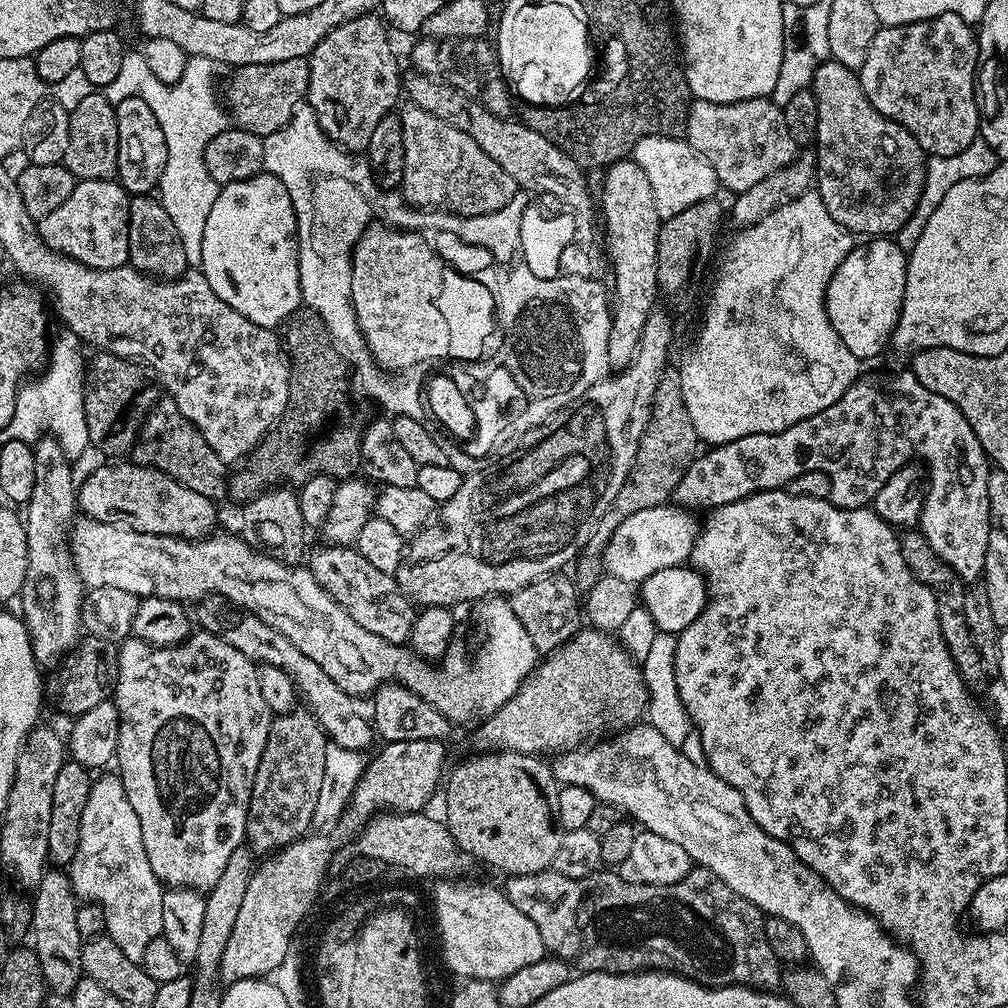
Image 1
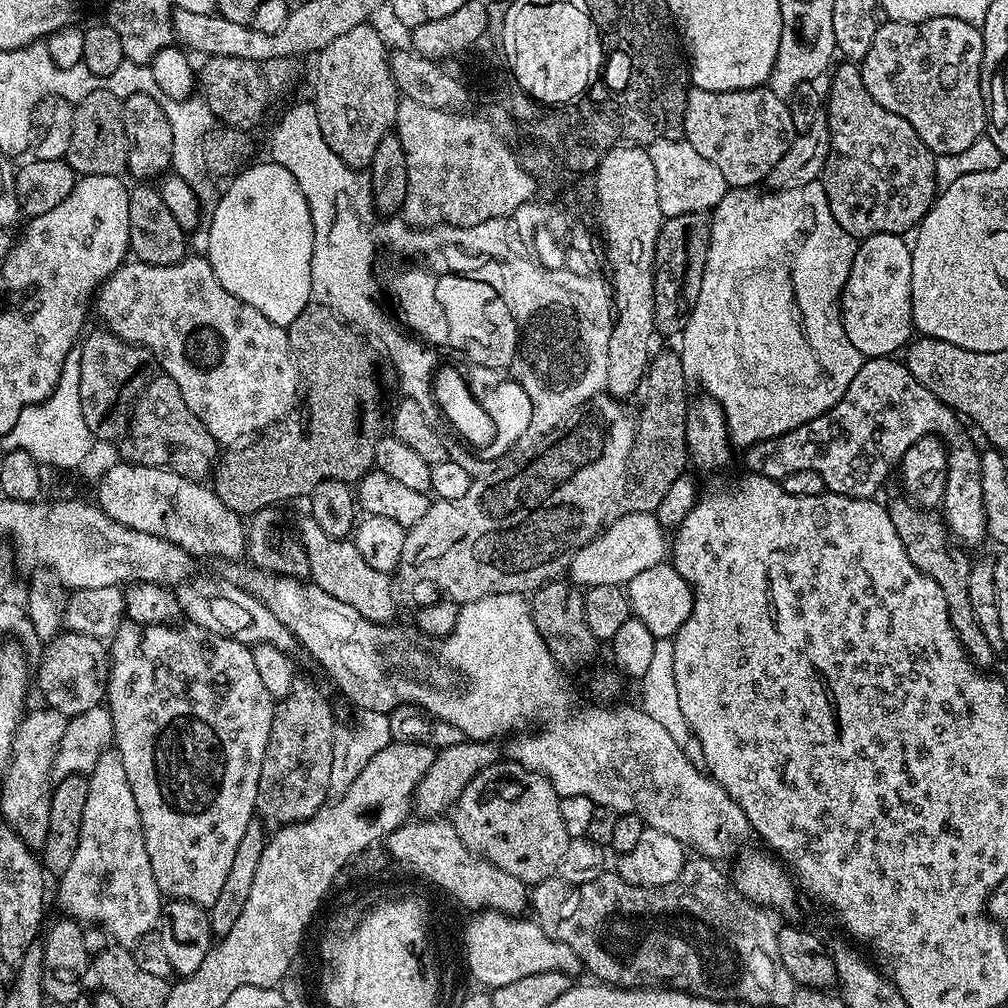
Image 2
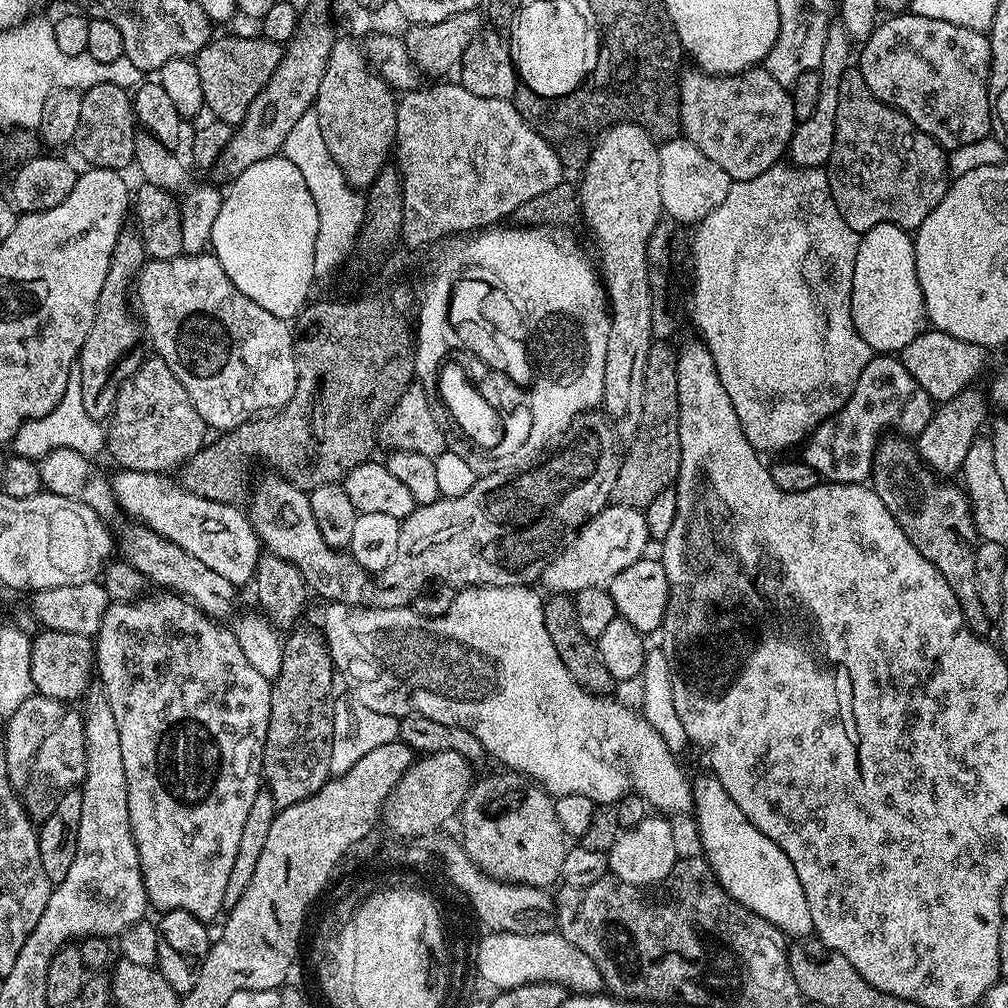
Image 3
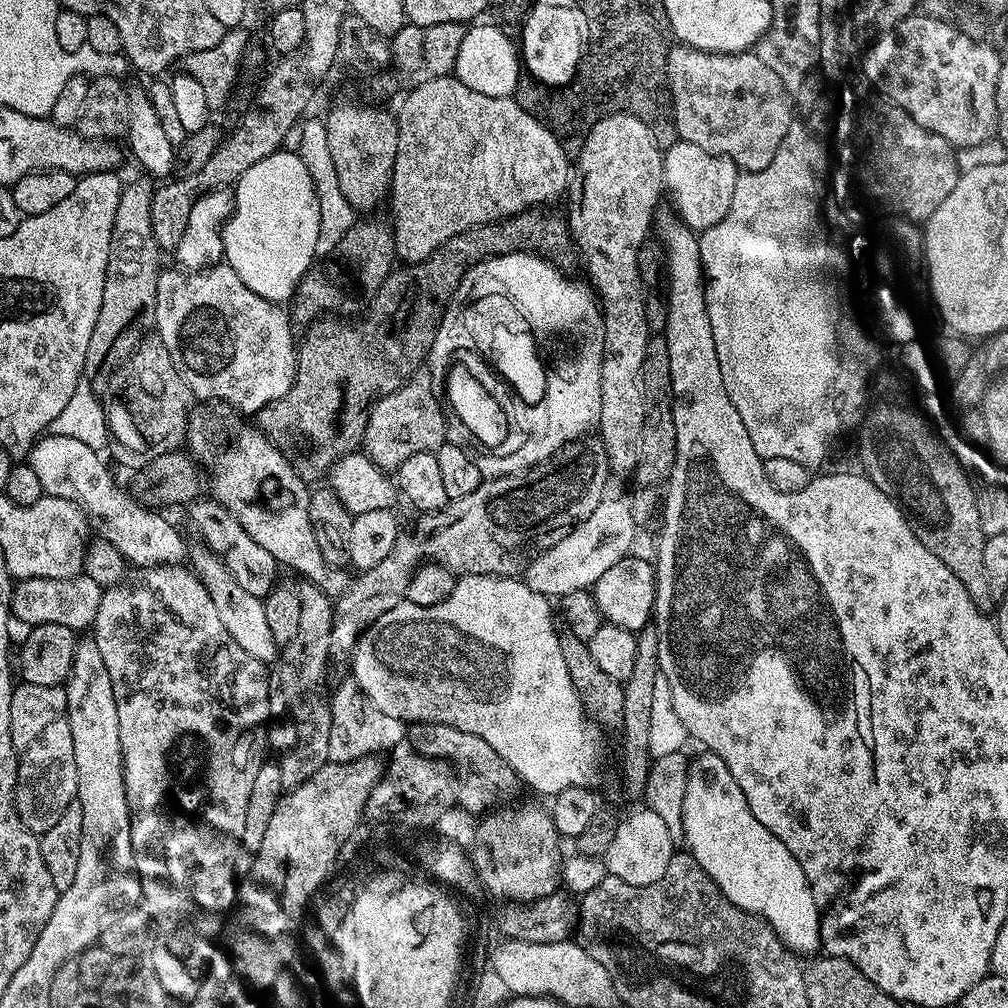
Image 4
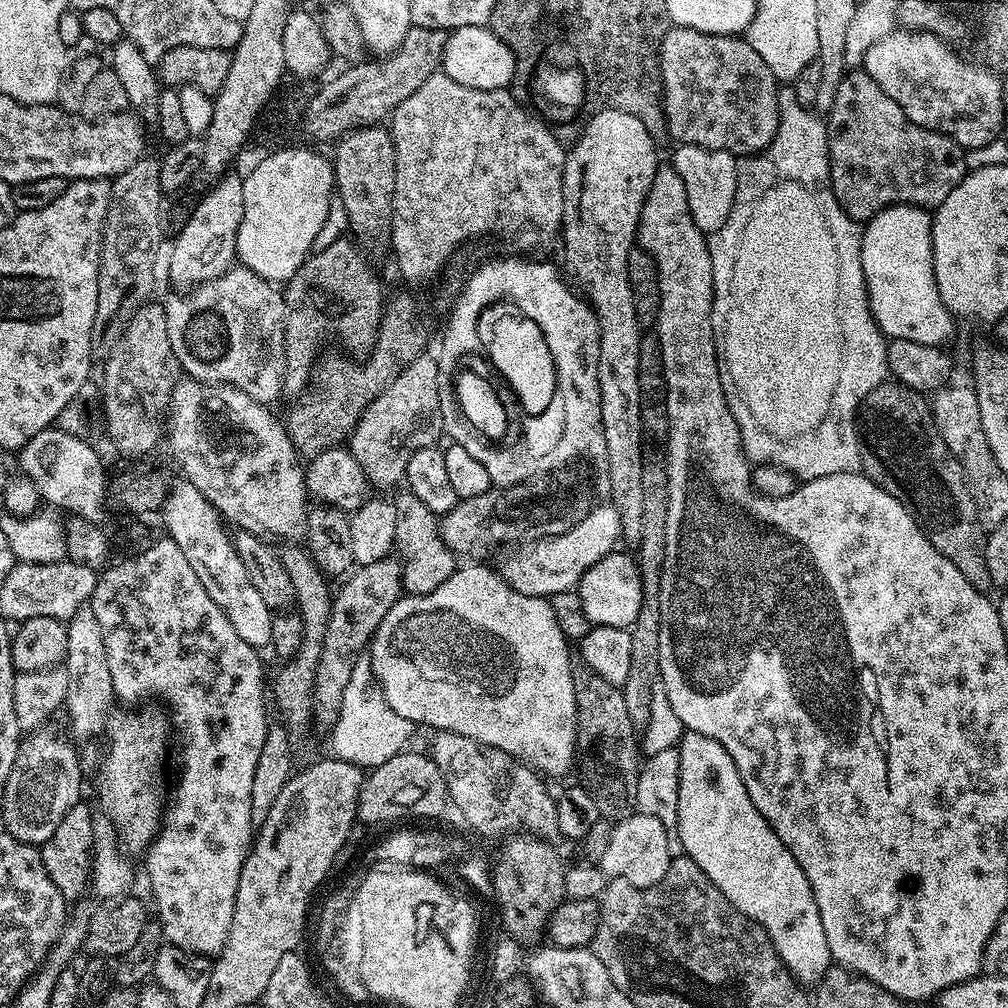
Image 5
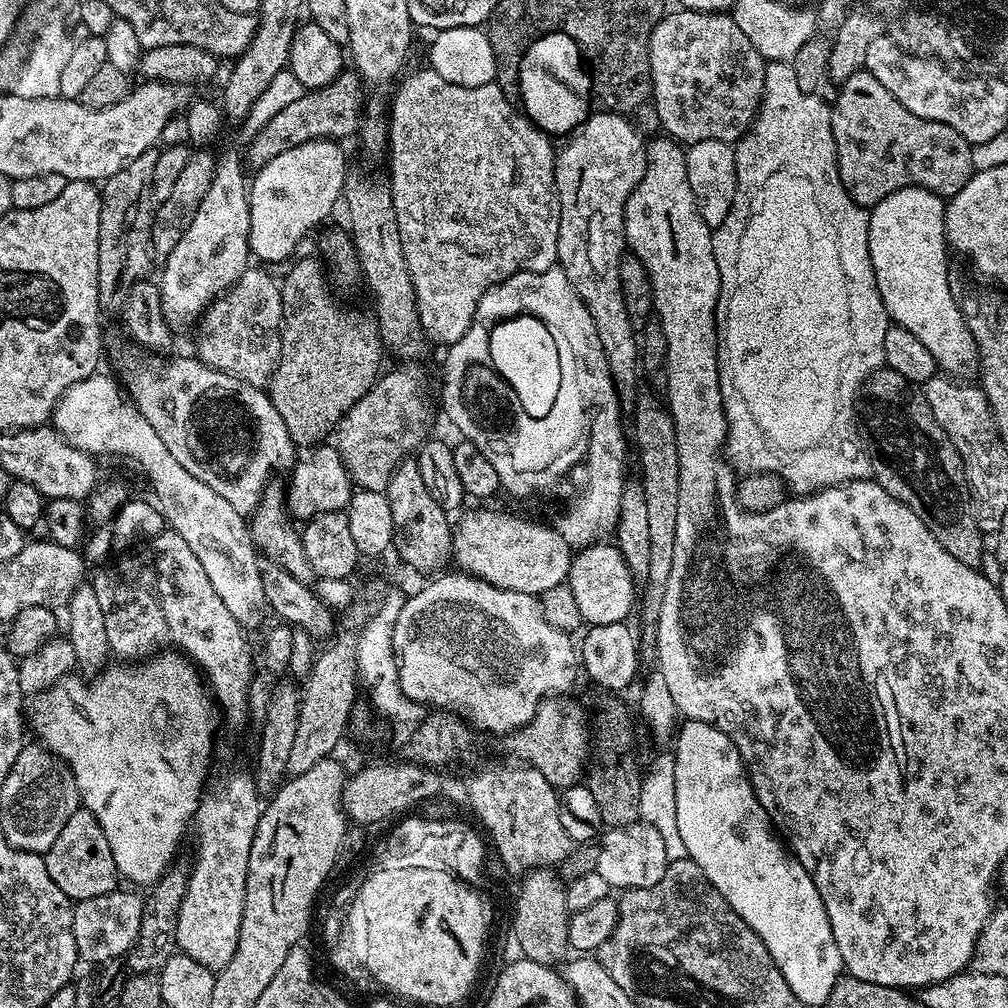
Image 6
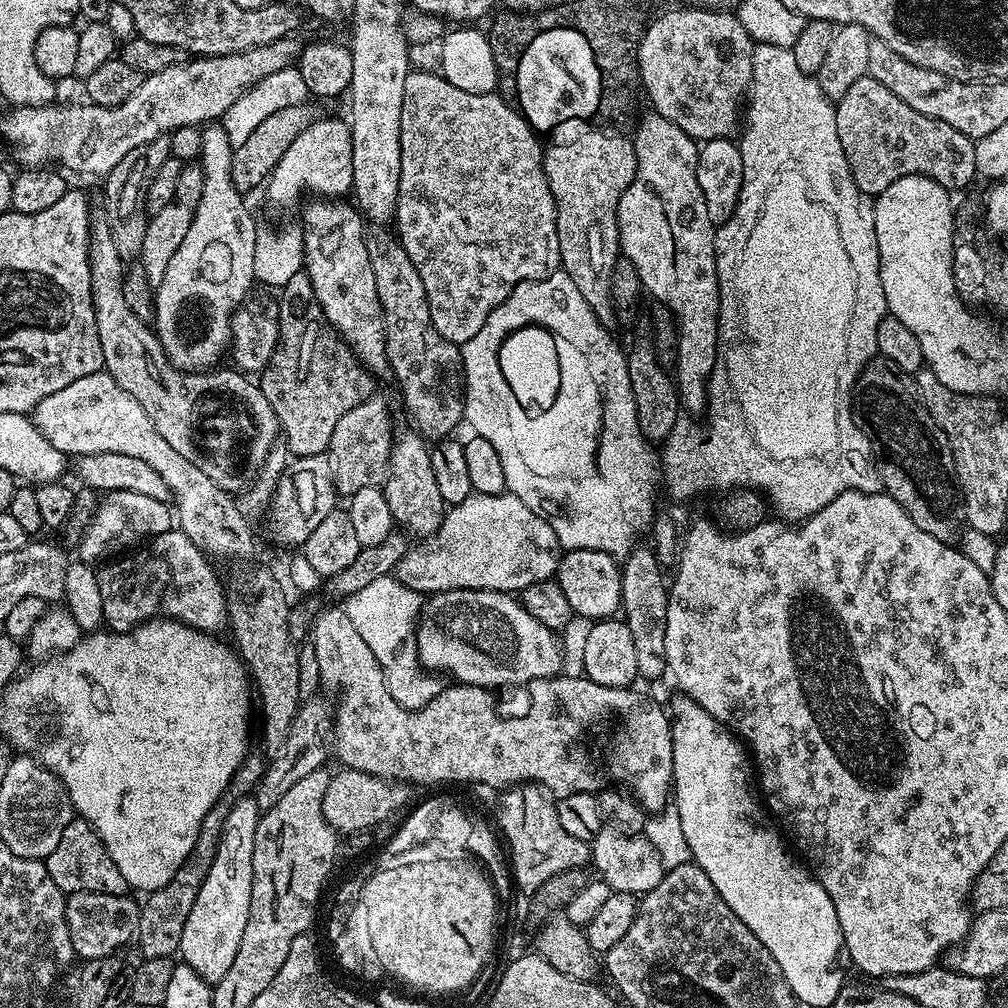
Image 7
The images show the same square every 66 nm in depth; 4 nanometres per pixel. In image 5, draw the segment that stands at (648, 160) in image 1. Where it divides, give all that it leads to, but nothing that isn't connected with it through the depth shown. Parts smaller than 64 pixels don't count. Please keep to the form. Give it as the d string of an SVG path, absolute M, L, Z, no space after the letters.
M682 144L675 149L670 167L682 178L686 186L686 202L694 218L694 226L705 234L722 230L726 218L730 218L730 206L734 206L734 194L738 186L738 160L732 153L724 150L710 150L693 144Z

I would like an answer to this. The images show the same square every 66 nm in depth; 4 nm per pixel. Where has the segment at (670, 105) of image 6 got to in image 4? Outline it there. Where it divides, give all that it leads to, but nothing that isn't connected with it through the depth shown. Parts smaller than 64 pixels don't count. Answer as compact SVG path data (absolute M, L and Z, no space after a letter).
M677 43L669 51L669 86L675 135L686 142L694 142L694 146L702 146L702 150L710 154L730 158L740 172L766 170L794 123L793 93L788 92L782 78L752 50L703 52Z

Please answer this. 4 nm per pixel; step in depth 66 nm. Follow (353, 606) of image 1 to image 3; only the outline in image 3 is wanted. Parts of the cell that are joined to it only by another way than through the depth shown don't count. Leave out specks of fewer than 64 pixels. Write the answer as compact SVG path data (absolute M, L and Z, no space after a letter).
M268 474L268 477L260 485L253 487L250 492L252 505L246 508L246 515L252 529L259 536L261 545L271 555L278 556L283 560L288 560L298 570L302 570L302 578L308 583L309 589L321 596L321 601L333 604L359 605L364 595L370 592L370 573L356 561L351 552L338 548L326 546L326 538L322 538L322 533L318 530L318 522L314 522L314 510L310 510L308 492L303 488L296 488L289 480L284 480L275 474Z

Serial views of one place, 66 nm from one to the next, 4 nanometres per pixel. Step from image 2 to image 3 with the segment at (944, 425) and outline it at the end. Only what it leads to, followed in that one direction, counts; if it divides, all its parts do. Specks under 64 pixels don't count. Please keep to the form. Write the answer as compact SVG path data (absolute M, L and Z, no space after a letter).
M876 354L870 362L866 362L866 370L858 374L858 382L850 394L850 398L835 414L822 421L813 432L808 434L802 445L802 458L825 481L834 484L863 484L872 475L872 459L876 453L876 446L882 437L891 430L896 434L903 434L909 438L915 437L923 431L934 413L934 401L931 396L910 378L910 370L902 366L902 362L892 354Z

